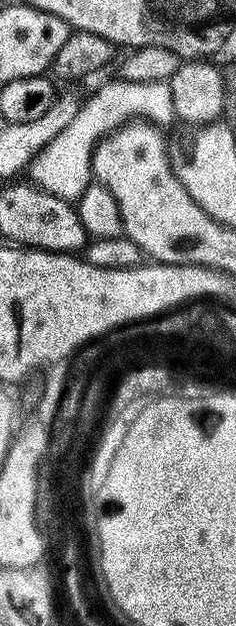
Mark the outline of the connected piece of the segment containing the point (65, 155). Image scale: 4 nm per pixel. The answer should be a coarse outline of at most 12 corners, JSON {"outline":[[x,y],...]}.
{"outline":[[119,77],[85,97],[37,152],[35,185],[79,199],[100,139],[176,109],[168,82]]}

